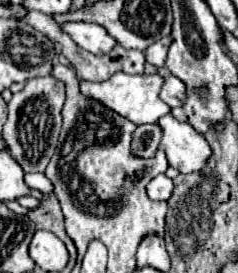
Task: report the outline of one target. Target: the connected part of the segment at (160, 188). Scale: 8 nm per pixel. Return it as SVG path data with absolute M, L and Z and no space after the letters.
M159 174L157 178L153 178L151 184L147 186L147 194L151 196L151 200L167 202L171 198L171 192L173 192L173 180L167 178L165 174Z

